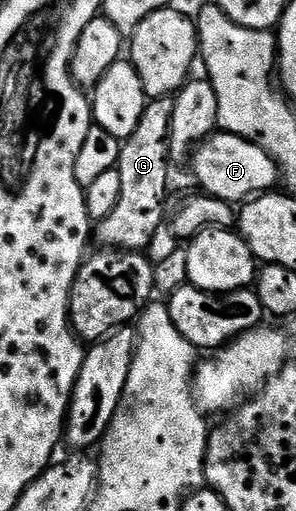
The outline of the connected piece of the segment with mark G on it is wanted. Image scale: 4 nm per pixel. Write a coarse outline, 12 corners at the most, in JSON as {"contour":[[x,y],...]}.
{"contour":[[173,98],[122,140],[106,249],[145,252],[167,222]]}

